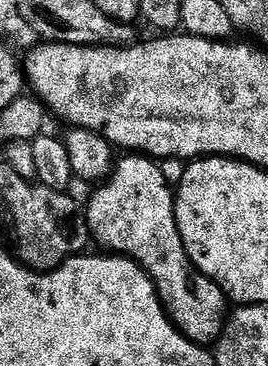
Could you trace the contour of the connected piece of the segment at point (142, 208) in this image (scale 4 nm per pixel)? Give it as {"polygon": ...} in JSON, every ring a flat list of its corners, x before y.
{"polygon":[[159,164,157,179,149,181,149,191,137,191,137,211,135,211,135,225,129,221,129,229,115,229,123,231,125,237,117,237,111,245,103,239,93,239,94,244,106,252,126,256,134,259,146,270,152,278,157,293,164,305,164,310,172,318,172,322,192,343,201,347,213,345,222,335,227,319,229,301,218,283,212,282,207,276,198,276,194,285,193,264,187,255,179,226,176,223,175,194,169,187,169,177,166,170]]}

